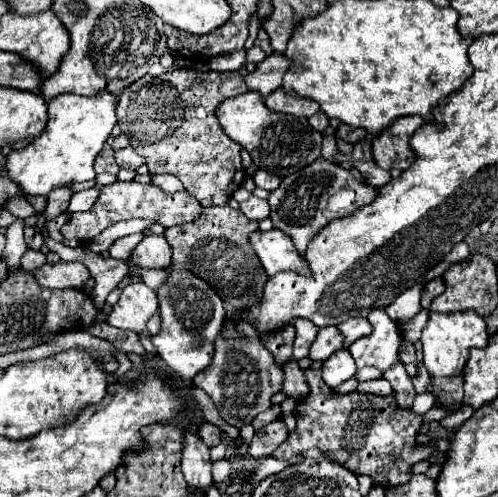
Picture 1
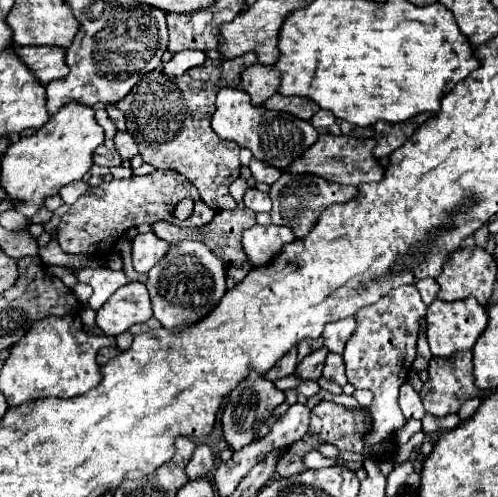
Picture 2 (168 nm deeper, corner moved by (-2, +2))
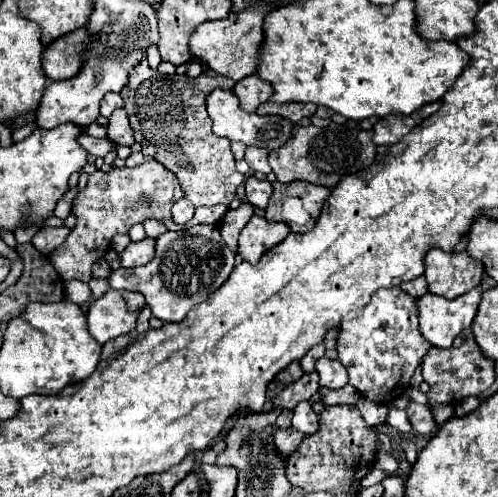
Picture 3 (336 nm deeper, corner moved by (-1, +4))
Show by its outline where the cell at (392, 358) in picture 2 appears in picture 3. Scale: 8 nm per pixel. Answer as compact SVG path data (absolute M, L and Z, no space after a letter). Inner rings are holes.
M397 287L379 289L361 311L349 311L339 325L337 351L339 361L349 373L349 383L375 403L391 401L397 393L403 395L411 375L429 349L431 343L419 335L419 311L415 299Z

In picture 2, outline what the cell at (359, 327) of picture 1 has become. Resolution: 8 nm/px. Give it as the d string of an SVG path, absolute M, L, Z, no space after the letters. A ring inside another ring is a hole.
M348 317L348 319L340 319L340 321L334 321L334 323L328 323L324 327L324 347L330 351L330 353L342 353L344 351L344 341L348 341L348 337L354 333L354 323L356 319L354 317Z

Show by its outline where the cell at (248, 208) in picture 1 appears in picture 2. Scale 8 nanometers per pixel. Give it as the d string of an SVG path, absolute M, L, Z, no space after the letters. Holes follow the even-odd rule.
M248 189L244 193L244 205L256 213L262 213L262 211L270 213L270 209L272 209L272 201L270 201L268 193L262 193L258 189Z

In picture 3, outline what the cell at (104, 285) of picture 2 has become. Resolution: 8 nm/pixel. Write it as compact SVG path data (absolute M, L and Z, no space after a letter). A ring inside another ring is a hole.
M195 225L189 229L167 231L157 239L157 253L153 261L133 269L113 269L107 277L107 283L109 289L129 289L143 293L151 313L157 319L165 323L181 321L193 305L209 299L209 295L229 279L229 273L233 271L233 259L235 253L223 243L215 225Z

